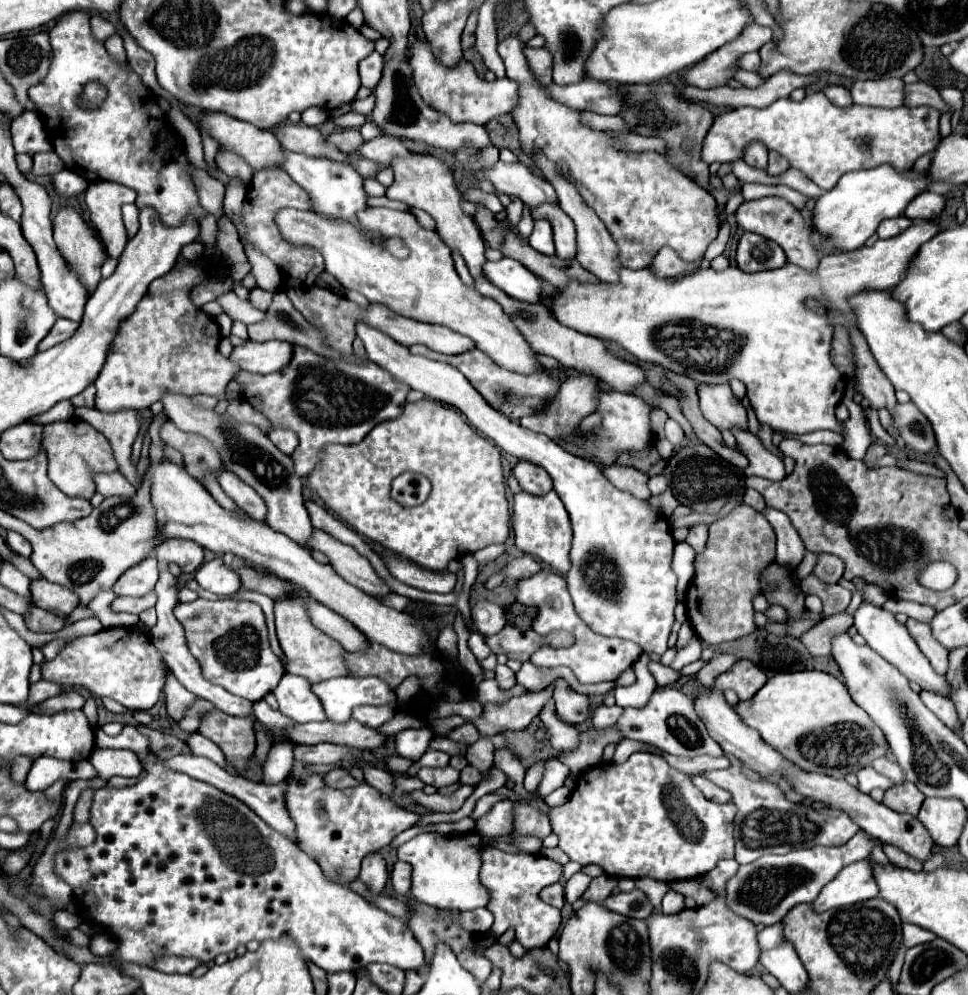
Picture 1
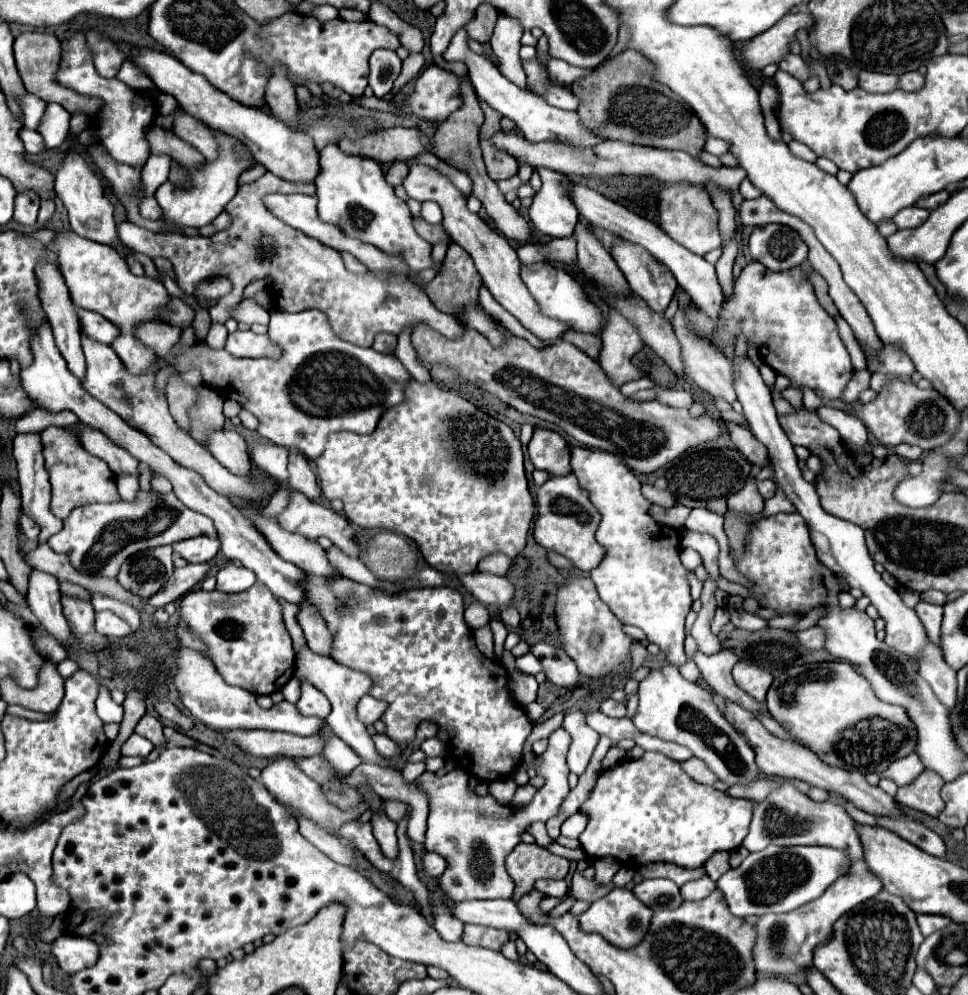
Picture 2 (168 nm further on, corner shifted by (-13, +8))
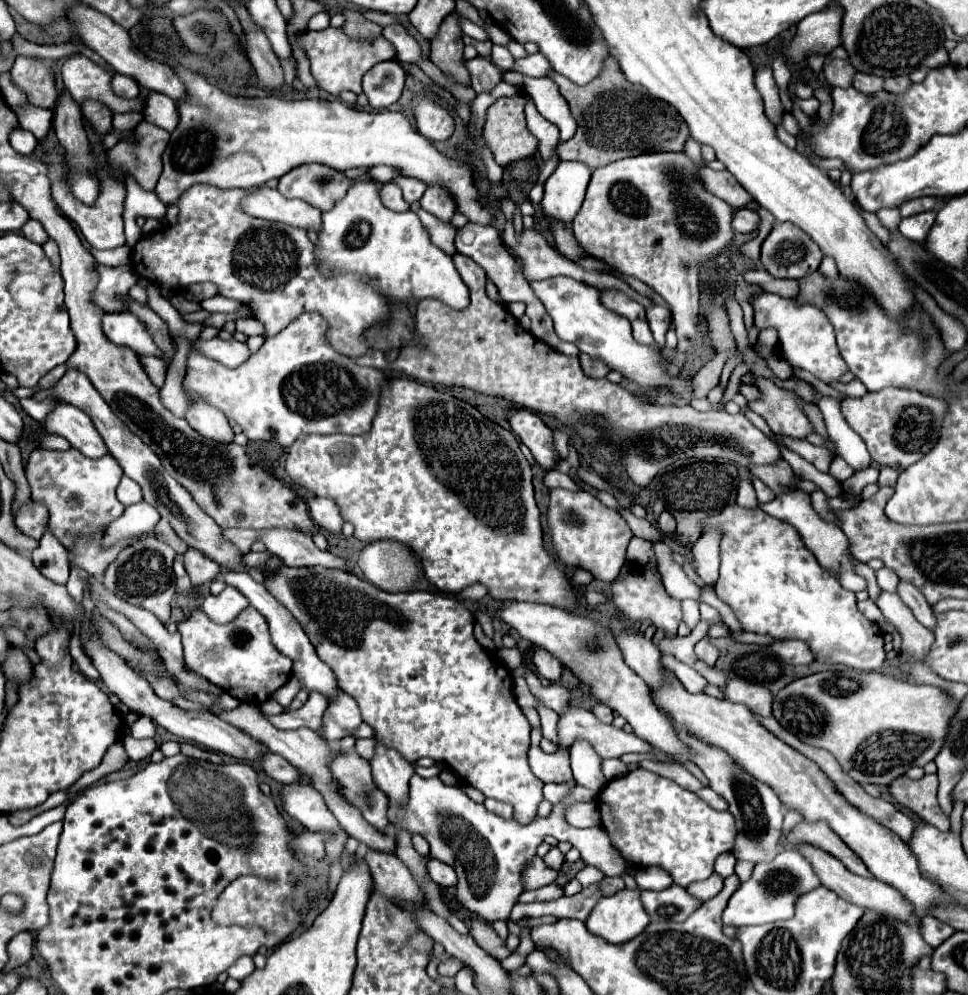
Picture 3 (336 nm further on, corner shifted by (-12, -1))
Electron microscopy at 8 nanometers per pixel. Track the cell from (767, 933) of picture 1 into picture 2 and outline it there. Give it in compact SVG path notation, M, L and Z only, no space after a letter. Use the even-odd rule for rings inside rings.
M854 863L852 873L838 877L818 899L790 913L766 913L764 917L758 917L754 945L756 971L766 975L790 977L812 967L812 951L832 937L832 925L858 903L872 899L880 889L882 881L874 873L868 873L864 863Z

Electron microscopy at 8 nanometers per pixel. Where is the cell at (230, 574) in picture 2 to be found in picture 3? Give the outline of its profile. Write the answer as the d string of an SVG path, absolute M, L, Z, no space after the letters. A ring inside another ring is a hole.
M225 586L225 590L217 596L209 594L201 604L205 614L219 624L231 622L247 606L249 606L247 598L243 598L243 594L239 594L239 590L235 590L233 586Z

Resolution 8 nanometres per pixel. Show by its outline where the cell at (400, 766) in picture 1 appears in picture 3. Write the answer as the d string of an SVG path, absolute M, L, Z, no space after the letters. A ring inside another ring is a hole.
M359 738L355 744L355 750L363 760L371 760L375 754L375 740L373 738L365 738L365 740Z

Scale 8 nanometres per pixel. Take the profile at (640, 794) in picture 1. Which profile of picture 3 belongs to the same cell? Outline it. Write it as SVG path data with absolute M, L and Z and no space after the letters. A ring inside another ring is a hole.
M637 768L627 772L621 778L611 780L601 794L597 796L597 806L601 812L601 826L607 830L613 848L631 864L645 868L645 866L659 866L673 876L673 882L679 886L687 886L695 880L705 880L713 874L713 862L719 854L731 852L735 844L735 818L731 812L711 810L707 802L703 802L697 794L681 788L673 780L661 778L649 770Z

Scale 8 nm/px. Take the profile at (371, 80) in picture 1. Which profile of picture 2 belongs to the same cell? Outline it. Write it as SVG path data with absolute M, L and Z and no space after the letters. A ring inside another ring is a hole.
M376 49L372 53L368 81L376 97L386 97L392 91L392 85L400 75L400 69L402 69L402 59L396 55L396 51Z

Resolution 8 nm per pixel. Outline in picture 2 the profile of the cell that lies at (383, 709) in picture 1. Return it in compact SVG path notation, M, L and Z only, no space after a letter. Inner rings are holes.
M364 695L358 705L356 705L356 713L358 713L358 719L364 723L364 725L372 725L374 721L378 721L384 713L386 705L384 701L376 701L374 697L370 695Z

